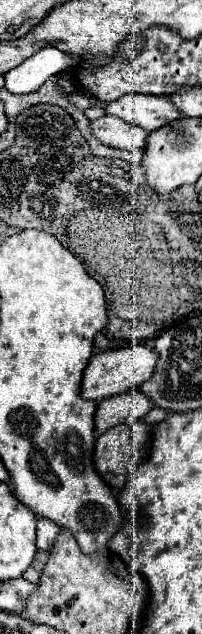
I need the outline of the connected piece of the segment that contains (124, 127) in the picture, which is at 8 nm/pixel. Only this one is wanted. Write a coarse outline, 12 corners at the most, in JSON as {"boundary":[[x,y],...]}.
{"boundary":[[116,116],[90,122],[94,136],[120,150],[146,144],[146,132]]}

